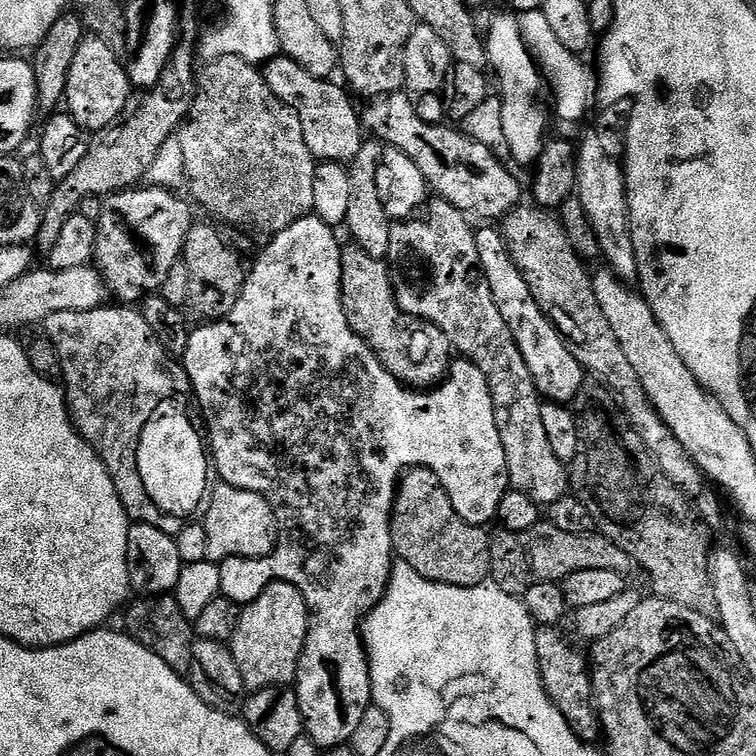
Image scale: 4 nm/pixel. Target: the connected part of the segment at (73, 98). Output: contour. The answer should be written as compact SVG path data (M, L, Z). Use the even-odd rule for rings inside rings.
M89 35L78 46L78 54L74 57L74 66L70 66L70 78L66 82L67 115L89 134L95 134L110 126L118 114L126 106L129 96L133 95L132 81L128 79L125 61L106 46L106 42L97 36Z

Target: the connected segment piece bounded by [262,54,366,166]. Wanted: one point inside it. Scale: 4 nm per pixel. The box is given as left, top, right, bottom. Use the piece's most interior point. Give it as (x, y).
(333, 129)

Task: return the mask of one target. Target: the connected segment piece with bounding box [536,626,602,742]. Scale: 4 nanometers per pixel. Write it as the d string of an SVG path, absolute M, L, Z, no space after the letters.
M540 626L536 629L537 660L544 688L576 736L585 742L599 741L602 733L596 703L592 701L592 674L589 661L585 653L583 656L578 649L571 648L556 632L559 631L552 626Z

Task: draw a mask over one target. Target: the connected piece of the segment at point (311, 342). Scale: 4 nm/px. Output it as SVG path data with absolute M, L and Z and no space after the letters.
M315 214L303 216L298 222L286 226L286 230L275 233L275 235L269 239L272 241L265 246L264 253L257 258L256 265L254 265L253 268L251 265L250 271L247 273L244 281L244 289L238 298L238 302L234 306L234 310L230 310L230 314L222 320L204 322L199 326L193 327L188 333L188 345L186 346L186 350L182 357L184 369L192 383L195 403L198 405L199 411L200 408L204 411L204 420L208 423L208 432L206 428L206 436L210 441L210 460L214 465L215 475L217 472L217 474L220 475L217 477L219 477L221 481L230 482L235 488L241 488L247 492L258 494L268 503L268 505L270 505L270 507L272 507L272 511L276 514L276 530L278 535L276 538L276 546L273 548L271 554L268 556L260 556L256 560L251 560L250 558L230 558L229 560L219 561L220 595L230 598L235 604L243 606L249 604L254 598L258 598L258 594L262 594L262 590L266 590L271 584L275 584L277 580L292 584L302 594L302 598L308 607L308 633L306 634L306 642L304 643L304 655L301 656L300 661L298 662L294 687L296 690L296 697L298 698L298 706L302 710L304 731L322 750L347 745L352 739L354 729L358 727L358 721L361 720L362 714L366 714L369 704L372 703L372 679L368 673L368 654L364 651L362 621L364 617L371 612L373 606L384 596L384 592L388 589L388 580L392 576L394 567L394 553L392 550L392 508L396 504L396 485L400 483L401 476L403 476L405 471L410 468L429 468L431 472L438 474L438 478L442 482L446 494L456 505L456 513L458 513L467 524L474 524L477 526L487 525L487 520L490 520L490 522L496 520L498 506L502 502L502 498L505 494L510 491L508 471L506 470L506 450L502 450L502 438L498 434L498 426L496 425L496 419L494 418L494 402L492 401L492 395L490 394L490 386L486 382L486 374L482 374L482 370L478 370L478 366L474 366L469 360L456 358L453 359L452 367L448 369L446 379L431 390L413 390L401 384L399 380L394 379L392 375L384 369L382 362L378 362L378 358L370 350L370 346L366 346L366 342L362 342L362 338L358 338L358 334L354 334L350 322L346 322L346 314L344 313L344 307L342 306L342 298L340 297L340 287L342 286L342 258L340 257L340 254L342 251L342 244L339 244L339 242L336 241L336 235L337 233L334 229L326 222L319 220Z

